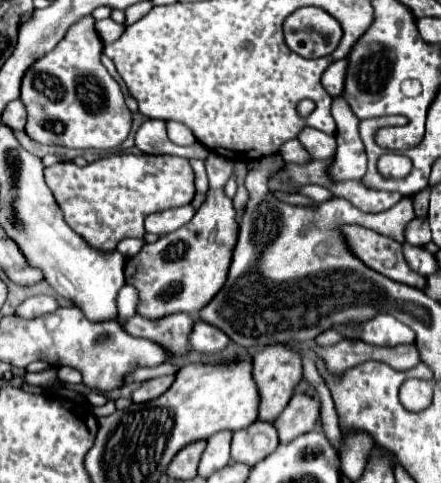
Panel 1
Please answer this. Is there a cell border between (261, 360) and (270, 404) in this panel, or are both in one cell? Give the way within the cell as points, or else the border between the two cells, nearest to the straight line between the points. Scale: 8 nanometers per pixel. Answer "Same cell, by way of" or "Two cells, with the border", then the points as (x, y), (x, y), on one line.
Same cell, by way of (257, 374)

